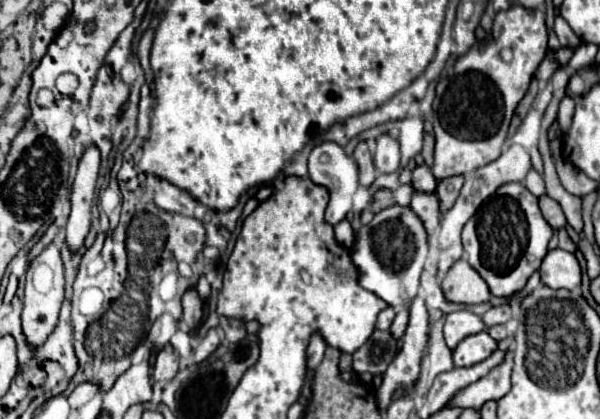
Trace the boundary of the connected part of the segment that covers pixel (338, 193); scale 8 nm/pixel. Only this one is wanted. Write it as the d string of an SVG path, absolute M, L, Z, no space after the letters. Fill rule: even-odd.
M325 141L321 145L315 145L309 155L309 179L313 183L325 185L329 189L331 199L329 199L329 205L325 211L325 219L327 219L327 223L337 225L351 211L353 195L359 189L359 167L357 167L355 159L349 157L345 153L345 149L341 145L337 145L335 141Z

